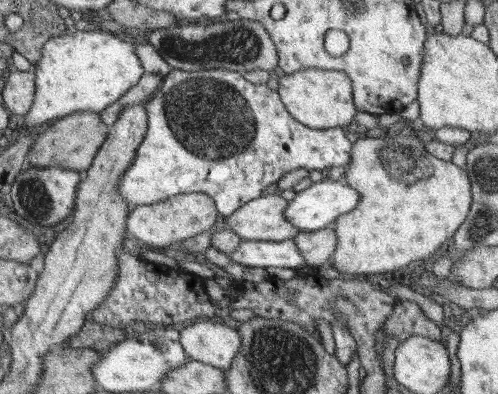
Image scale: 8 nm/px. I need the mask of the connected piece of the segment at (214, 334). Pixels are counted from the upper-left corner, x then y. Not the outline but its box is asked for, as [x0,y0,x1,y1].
[179,320,242,372]

